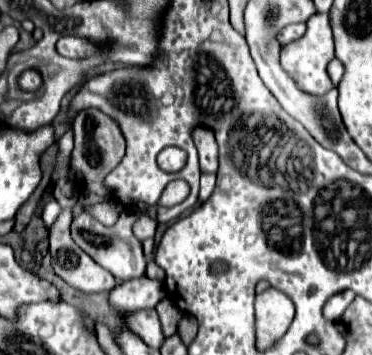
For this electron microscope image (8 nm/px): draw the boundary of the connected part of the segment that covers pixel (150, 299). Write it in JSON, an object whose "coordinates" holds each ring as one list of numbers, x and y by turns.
{"coordinates":[[143,276,135,280,125,280,121,282,121,286,115,286,109,294,109,302,121,312,131,312,141,308,155,308,163,296,163,282]]}

